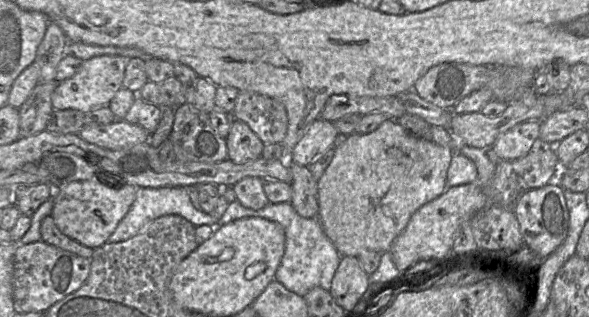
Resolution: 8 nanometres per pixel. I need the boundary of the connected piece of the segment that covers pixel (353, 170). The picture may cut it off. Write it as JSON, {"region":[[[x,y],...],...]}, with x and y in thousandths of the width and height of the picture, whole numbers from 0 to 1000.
{"region":[[[657,375],[625,423],[579,432],[560,517],[540,568],[540,697],[579,808],[606,811],[615,792],[659,795],[698,681],[757,599],[757,555],[771,473],[699,426],[672,379]]]}

